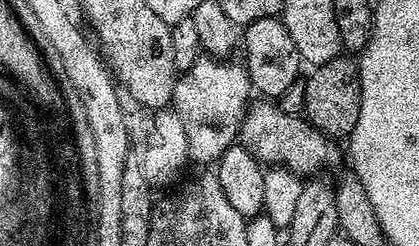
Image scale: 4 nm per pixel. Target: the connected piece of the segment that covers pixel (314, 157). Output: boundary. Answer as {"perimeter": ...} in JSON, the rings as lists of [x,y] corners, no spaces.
{"perimeter":[[[271,102],[252,103],[247,109],[247,116],[239,127],[238,143],[267,166],[282,166],[300,178],[307,178],[310,172],[319,172],[339,160],[339,148],[332,137],[318,132],[307,123],[302,115],[285,114]]]}

